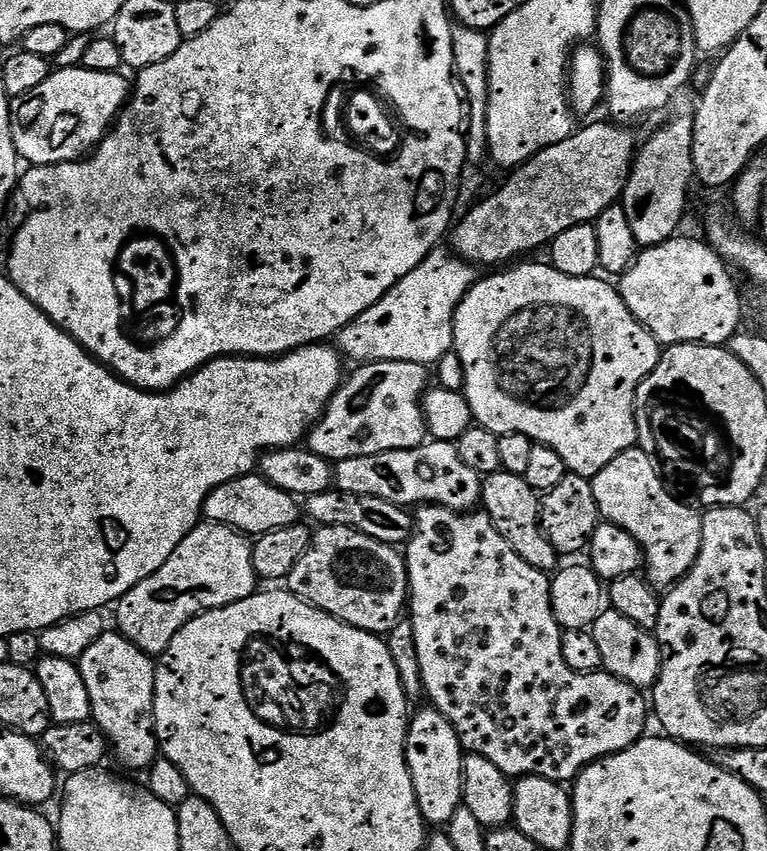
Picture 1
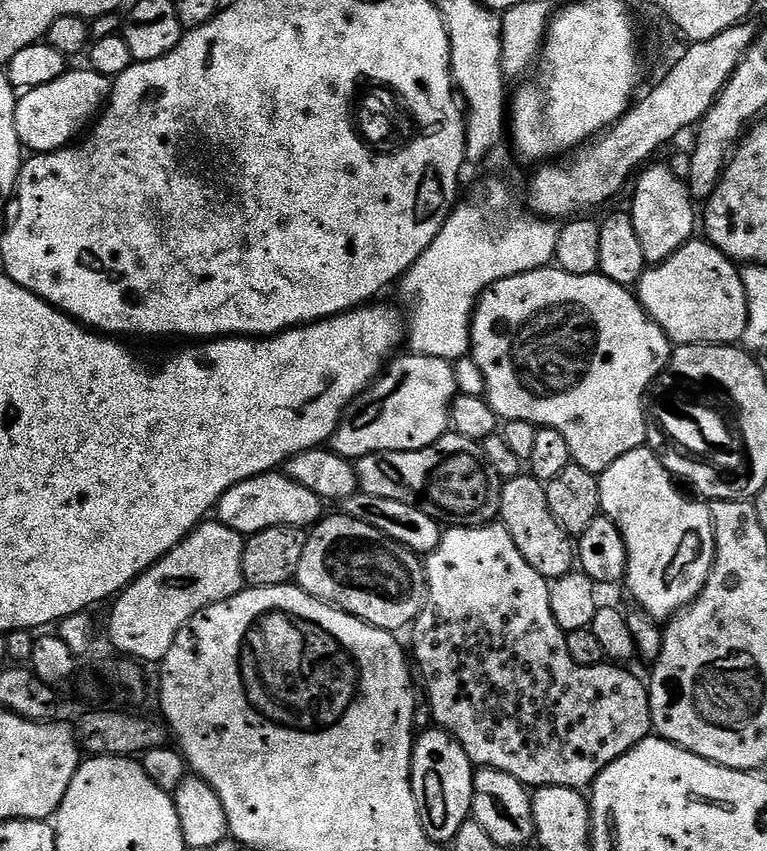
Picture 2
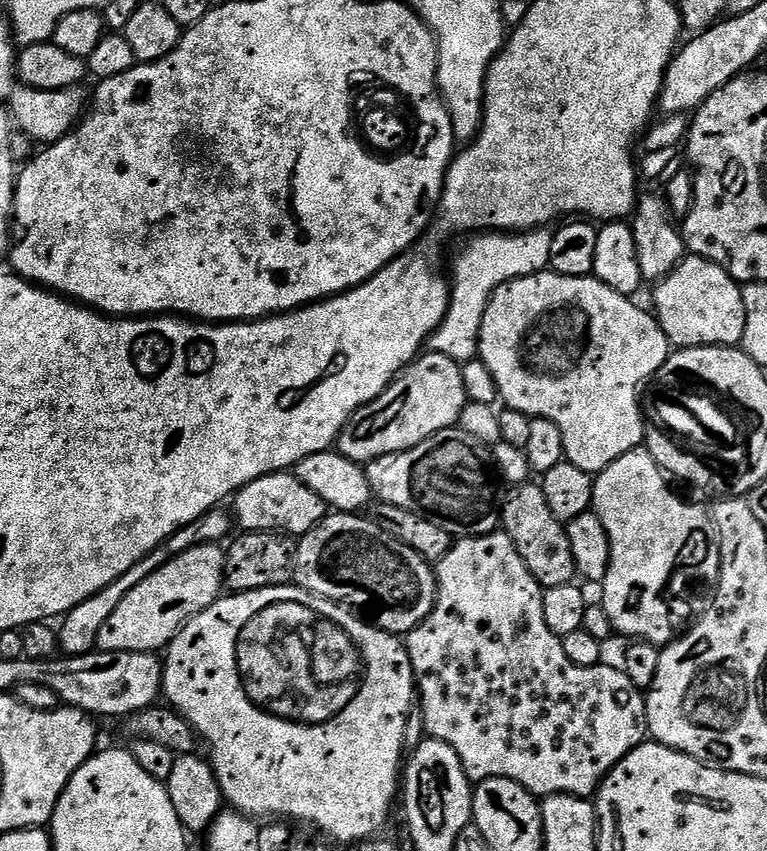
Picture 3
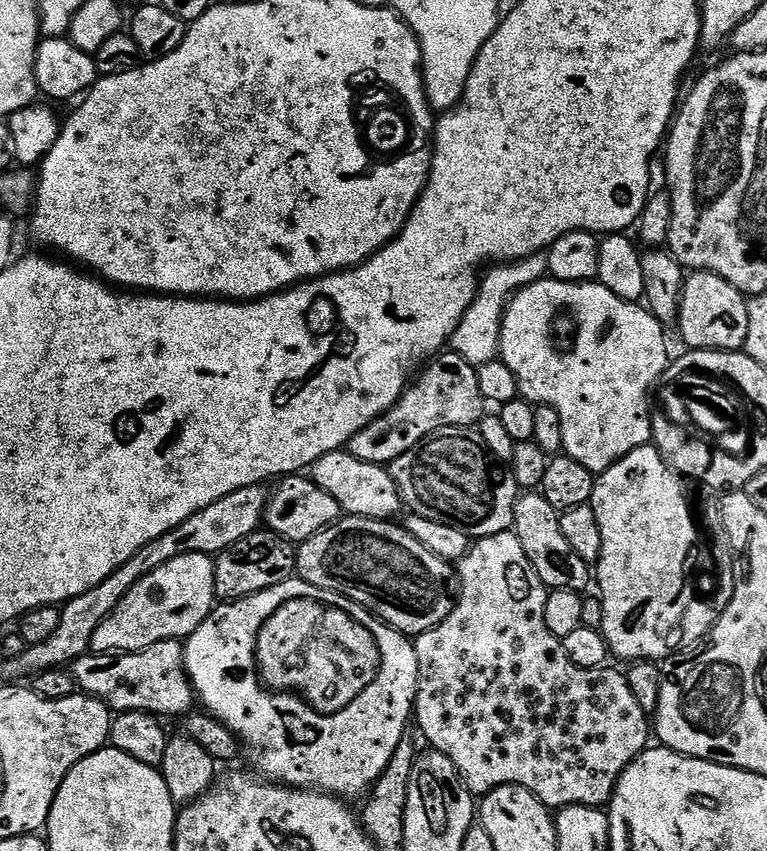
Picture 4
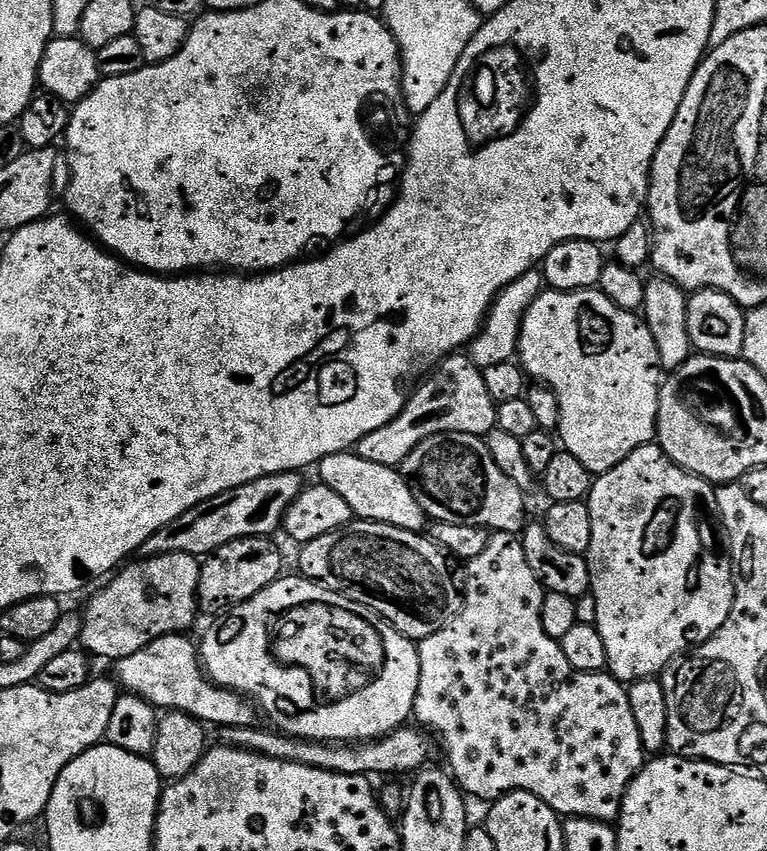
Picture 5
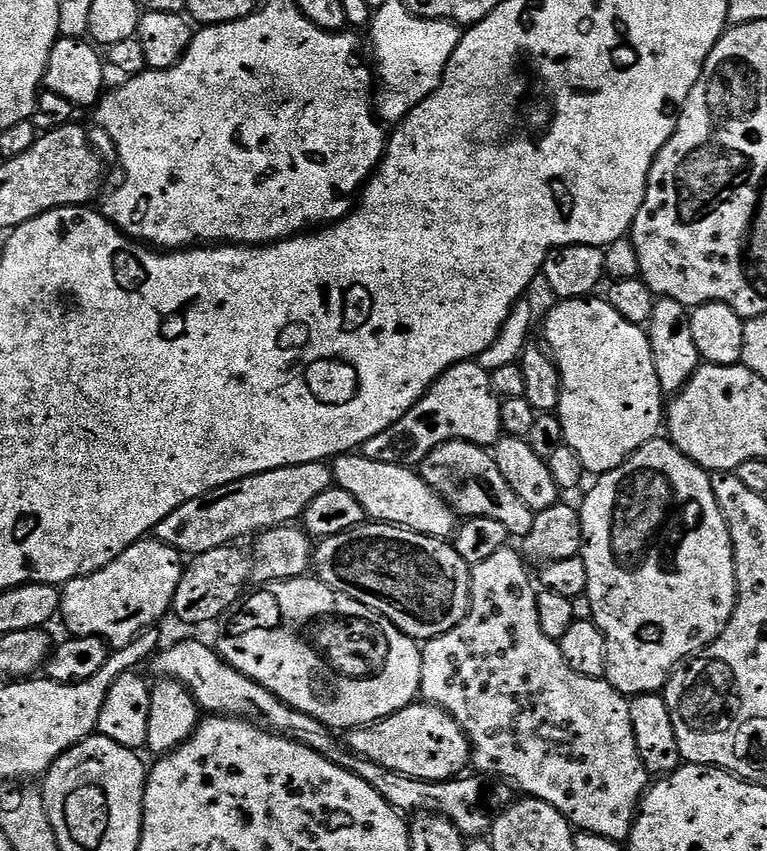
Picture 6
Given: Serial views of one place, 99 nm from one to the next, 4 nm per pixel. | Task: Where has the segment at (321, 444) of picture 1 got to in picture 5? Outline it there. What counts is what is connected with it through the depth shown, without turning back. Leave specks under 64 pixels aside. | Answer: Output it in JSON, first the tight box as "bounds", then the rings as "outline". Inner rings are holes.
{"bounds":[354,354,497,469],"outline":[[[453,354],[440,361],[435,371],[409,396],[408,405],[394,419],[374,430],[374,434],[366,434],[366,438],[356,443],[354,451],[357,456],[366,458],[366,462],[399,469],[414,446],[434,434],[461,432],[487,437],[496,427],[497,407],[496,401],[490,398],[490,390],[486,390],[482,369],[467,354]]]}

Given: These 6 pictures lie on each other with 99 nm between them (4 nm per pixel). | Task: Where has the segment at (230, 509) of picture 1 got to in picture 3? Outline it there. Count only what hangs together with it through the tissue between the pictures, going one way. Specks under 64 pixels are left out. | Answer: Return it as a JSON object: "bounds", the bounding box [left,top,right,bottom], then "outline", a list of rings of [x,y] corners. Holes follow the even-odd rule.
{"bounds":[234,471,326,538],"outline":[[[291,471],[275,472],[250,482],[235,493],[234,520],[244,532],[278,532],[299,538],[318,526],[326,515],[326,506],[310,486],[306,486]]]}

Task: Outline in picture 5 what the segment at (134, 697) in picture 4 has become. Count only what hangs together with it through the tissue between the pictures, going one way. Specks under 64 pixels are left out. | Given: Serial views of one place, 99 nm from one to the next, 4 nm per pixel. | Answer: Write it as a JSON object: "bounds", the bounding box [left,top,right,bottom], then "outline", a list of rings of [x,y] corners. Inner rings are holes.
{"bounds":[114,634,258,728],"outline":[[[184,634],[160,636],[151,640],[138,654],[115,661],[114,673],[119,687],[125,693],[140,696],[157,710],[184,712],[205,726],[216,724],[220,728],[230,726],[253,726],[257,723],[258,708],[253,701],[233,688],[222,688],[215,684],[204,671],[200,649],[188,641]]]}

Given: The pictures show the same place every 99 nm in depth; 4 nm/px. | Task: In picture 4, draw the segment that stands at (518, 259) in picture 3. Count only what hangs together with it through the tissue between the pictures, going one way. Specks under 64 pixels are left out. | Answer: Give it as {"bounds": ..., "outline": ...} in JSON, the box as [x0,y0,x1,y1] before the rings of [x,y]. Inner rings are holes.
{"bounds":[450,251,547,369],"outline":[[[547,251],[535,252],[534,255],[521,260],[500,262],[489,267],[479,277],[476,297],[470,306],[470,310],[466,310],[462,322],[458,322],[458,330],[454,330],[450,341],[451,351],[458,353],[462,358],[466,358],[466,362],[473,364],[476,369],[486,366],[486,362],[497,359],[500,354],[502,322],[504,321],[504,312],[508,308],[508,303],[512,301],[517,292],[534,282],[545,279],[547,276]]]}

